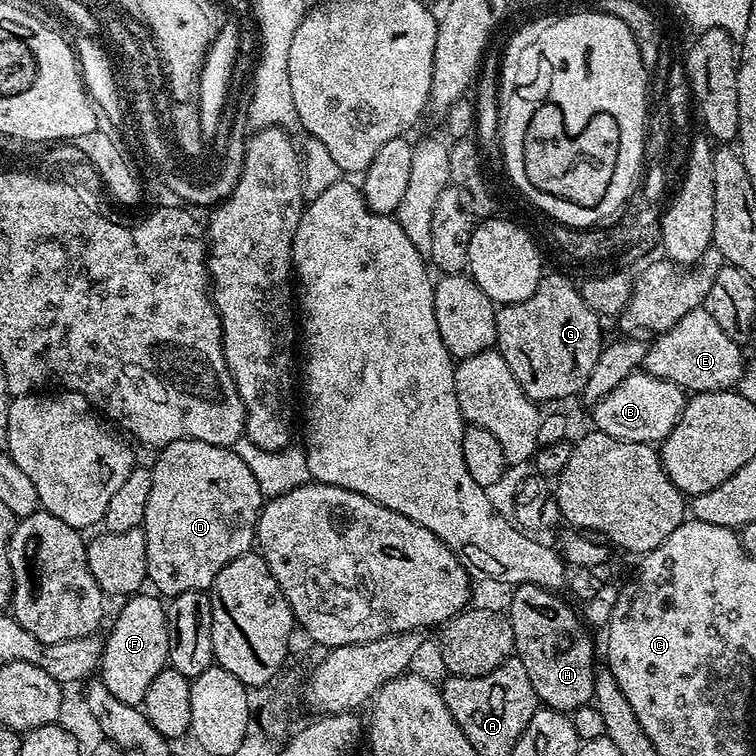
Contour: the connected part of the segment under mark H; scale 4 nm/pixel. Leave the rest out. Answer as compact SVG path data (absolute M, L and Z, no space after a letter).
M521 584L515 589L512 601L506 607L506 615L514 630L516 643L515 655L526 666L526 674L530 674L530 682L536 691L537 701L549 708L569 714L581 708L592 700L592 691L596 685L596 648L592 645L589 625L582 619L581 613L576 612L555 591L540 588L536 584Z

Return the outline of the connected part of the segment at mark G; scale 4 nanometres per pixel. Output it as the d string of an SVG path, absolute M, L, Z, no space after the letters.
M560 272L541 275L538 286L530 298L521 304L506 304L496 308L496 343L495 351L506 358L510 374L522 386L524 393L537 402L543 400L564 400L572 391L584 387L590 378L594 364L598 362L600 352L606 345L604 332L600 329L602 318L582 298L580 288L572 285Z

